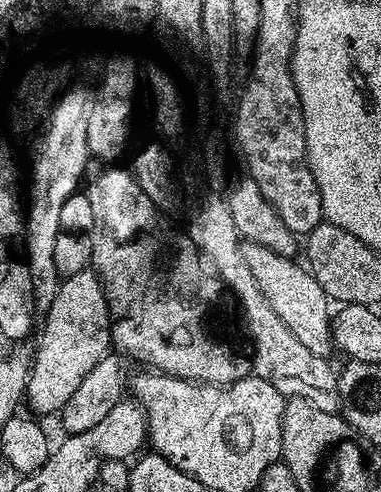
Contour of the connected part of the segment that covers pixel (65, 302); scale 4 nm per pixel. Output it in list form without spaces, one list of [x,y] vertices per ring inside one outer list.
[[[92,268],[79,271],[75,275],[64,278],[58,284],[57,294],[53,297],[51,307],[43,314],[45,326],[41,329],[41,338],[37,341],[37,358],[34,356],[29,371],[29,382],[25,388],[24,400],[34,409],[32,412],[60,414],[71,395],[78,390],[83,379],[87,378],[91,369],[99,363],[111,349],[109,335],[109,300],[105,298],[105,286],[101,284]]]

